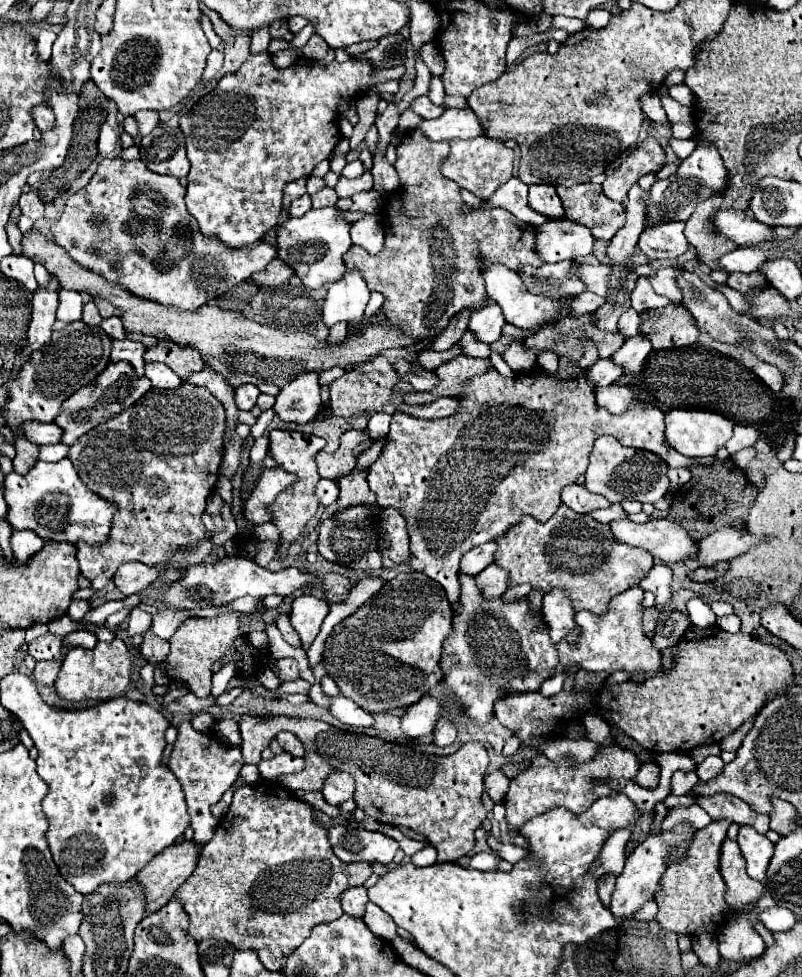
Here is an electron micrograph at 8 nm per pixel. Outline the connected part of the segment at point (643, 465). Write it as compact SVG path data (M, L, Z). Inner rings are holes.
M601 436L595 440L593 450L589 454L589 468L585 472L585 486L589 492L605 496L611 504L619 504L623 500L639 500L639 502L657 502L667 494L669 480L667 468L661 458L649 454L645 450L625 448L613 436Z

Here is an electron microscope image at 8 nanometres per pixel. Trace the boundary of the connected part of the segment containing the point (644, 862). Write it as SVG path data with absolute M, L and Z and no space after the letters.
M677 826L677 830L669 832L669 834L661 834L661 836L649 836L643 844L639 844L635 848L635 852L627 858L623 872L617 876L617 884L615 890L611 894L611 914L619 920L629 920L635 912L639 912L643 908L645 902L653 900L655 890L657 890L657 882L661 880L663 872L665 872L665 854L669 854L669 850L673 850L673 846L677 846L683 838L687 836L687 826Z

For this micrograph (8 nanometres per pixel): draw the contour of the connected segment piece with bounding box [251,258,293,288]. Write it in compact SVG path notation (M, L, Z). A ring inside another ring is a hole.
M273 260L269 262L269 266L257 274L251 276L251 280L259 286L259 288L271 288L271 286L279 286L285 280L289 280L293 276L293 270L289 270L289 266L285 266L281 260Z

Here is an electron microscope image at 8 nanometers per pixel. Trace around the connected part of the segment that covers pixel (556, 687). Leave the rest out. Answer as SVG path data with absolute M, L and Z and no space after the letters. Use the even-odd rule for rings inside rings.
M565 672L555 674L553 678L549 678L549 680L541 686L541 694L545 694L545 696L553 696L553 694L557 694L557 692L563 688L565 678L567 678L567 674L565 674Z

